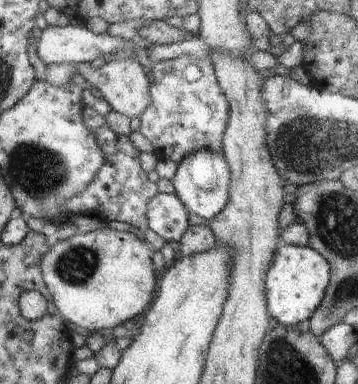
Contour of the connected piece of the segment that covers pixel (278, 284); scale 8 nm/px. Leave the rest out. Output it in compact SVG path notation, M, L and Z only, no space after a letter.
M283 244L276 249L266 275L266 300L269 315L283 327L297 329L311 319L323 301L330 284L330 267L327 260L310 247Z

